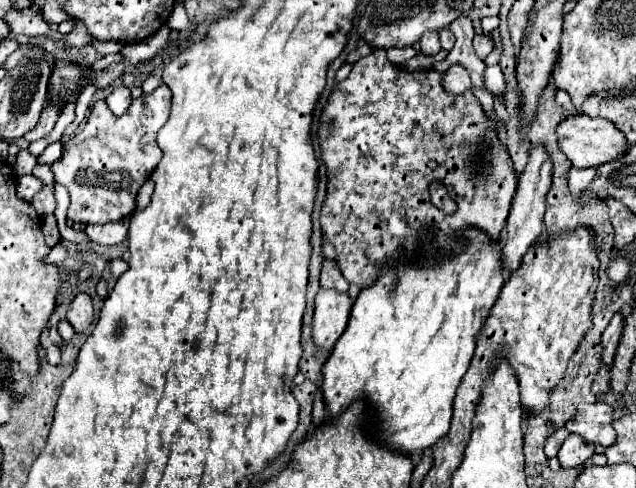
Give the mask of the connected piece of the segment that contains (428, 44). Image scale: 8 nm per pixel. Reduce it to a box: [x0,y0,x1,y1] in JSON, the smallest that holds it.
[419,32,441,56]

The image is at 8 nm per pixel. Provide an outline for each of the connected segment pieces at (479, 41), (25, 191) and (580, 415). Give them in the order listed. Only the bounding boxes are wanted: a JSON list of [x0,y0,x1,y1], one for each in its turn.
[[473,34,493,58],[17,176,41,202],[565,402,615,446]]

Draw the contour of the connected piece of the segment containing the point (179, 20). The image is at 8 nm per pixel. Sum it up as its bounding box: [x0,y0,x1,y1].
[167,2,195,36]

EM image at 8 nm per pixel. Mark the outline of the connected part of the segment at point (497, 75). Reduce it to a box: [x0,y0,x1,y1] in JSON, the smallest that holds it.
[483,66,505,98]

